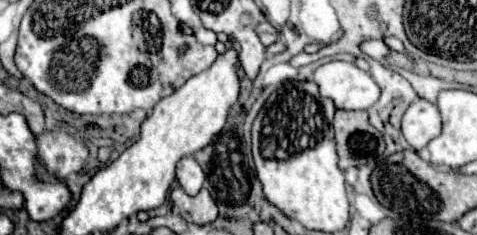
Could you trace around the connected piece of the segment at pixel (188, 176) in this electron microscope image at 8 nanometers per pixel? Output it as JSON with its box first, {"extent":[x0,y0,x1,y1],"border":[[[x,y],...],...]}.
{"extent":[176,156,206,196],"border":[[[186,156],[176,166],[176,178],[178,178],[178,182],[186,194],[196,196],[200,192],[206,176],[204,176],[200,164],[192,156]]]}

